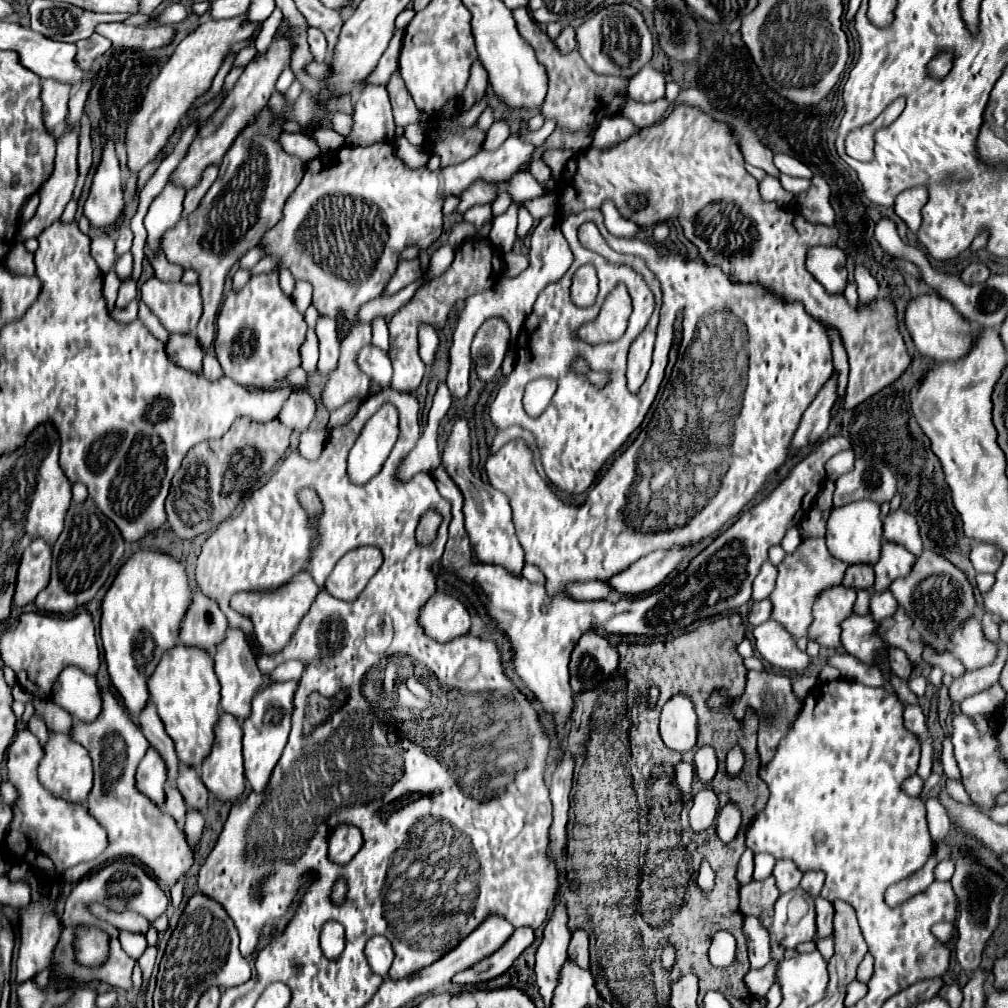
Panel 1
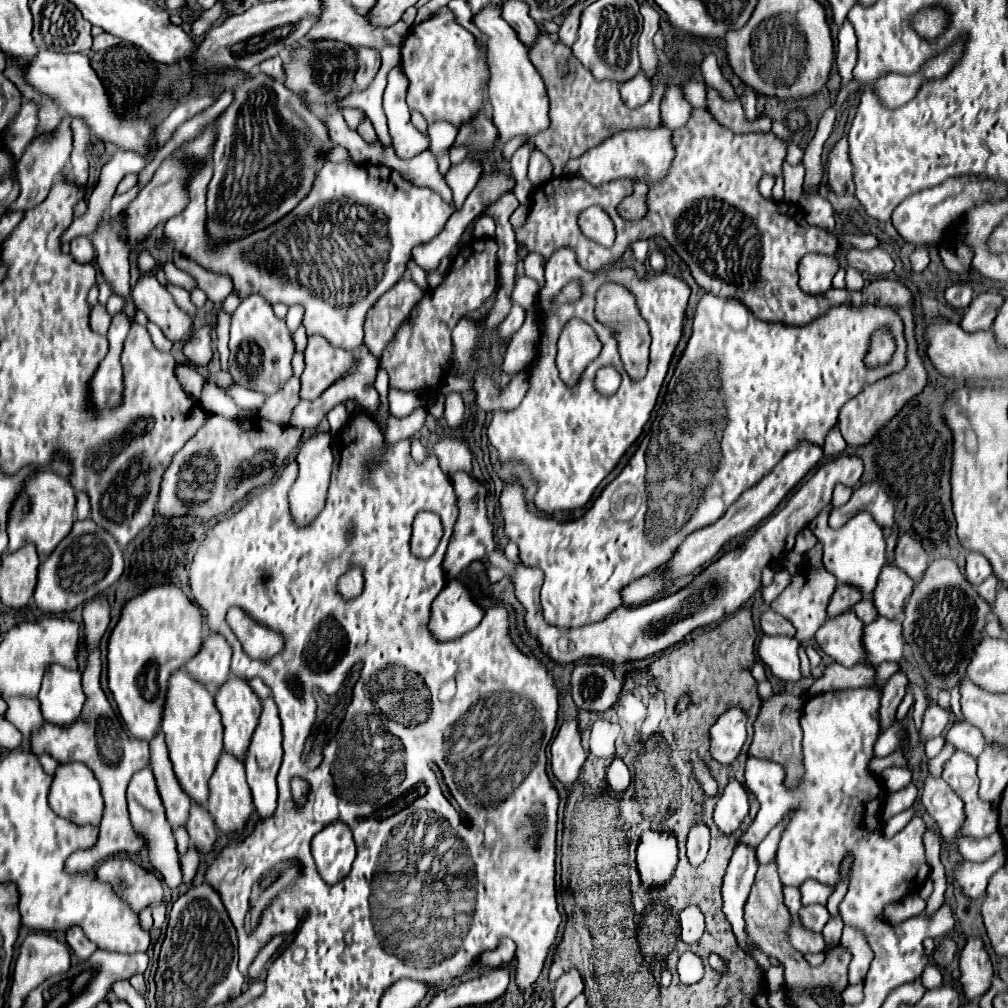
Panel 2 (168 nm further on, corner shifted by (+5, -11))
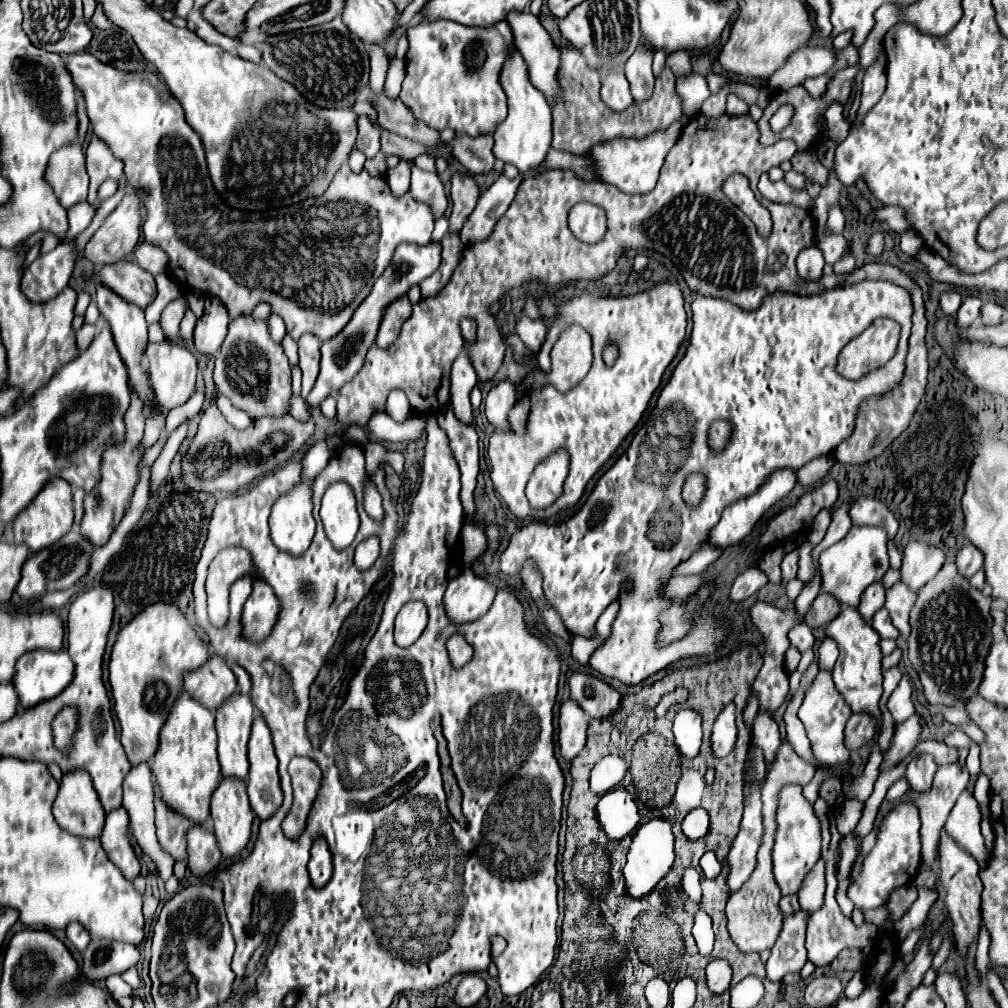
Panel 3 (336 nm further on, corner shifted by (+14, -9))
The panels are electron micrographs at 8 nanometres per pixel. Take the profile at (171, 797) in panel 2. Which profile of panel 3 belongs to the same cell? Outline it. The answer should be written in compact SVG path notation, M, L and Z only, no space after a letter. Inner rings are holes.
M156 786L156 796L154 796L154 808L156 808L158 842L176 860L186 858L186 832L194 824L188 818L184 818L182 814L174 814L174 810L170 806L166 806L166 802L160 796L158 786Z

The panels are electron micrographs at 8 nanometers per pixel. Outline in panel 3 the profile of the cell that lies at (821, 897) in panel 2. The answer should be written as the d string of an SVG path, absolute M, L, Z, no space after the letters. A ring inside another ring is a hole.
M820 858L802 880L802 888L798 892L800 906L808 912L816 912L824 904L824 890L826 890L826 860Z

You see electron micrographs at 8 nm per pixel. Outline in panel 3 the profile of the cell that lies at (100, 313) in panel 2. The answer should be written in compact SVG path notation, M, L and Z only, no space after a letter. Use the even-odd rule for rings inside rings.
M84 324L84 326L78 330L76 342L78 342L78 348L80 348L80 350L86 350L86 348L90 346L90 342L92 342L92 338L94 338L94 332L96 332L96 328L94 328L92 324Z

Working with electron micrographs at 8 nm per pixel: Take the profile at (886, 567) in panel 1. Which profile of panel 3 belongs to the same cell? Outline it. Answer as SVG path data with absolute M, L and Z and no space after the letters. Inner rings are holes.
M896 582L892 588L886 590L884 608L888 610L892 624L900 630L902 638L908 636L908 610L912 608L914 600L916 600L916 592L908 590L904 582Z

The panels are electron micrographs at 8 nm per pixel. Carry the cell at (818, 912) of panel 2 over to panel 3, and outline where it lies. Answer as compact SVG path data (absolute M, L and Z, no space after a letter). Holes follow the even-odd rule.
M798 910L784 918L784 928L765 964L766 978L770 982L780 982L786 974L800 972L808 960L805 948L808 918L810 918L810 914L806 910Z

